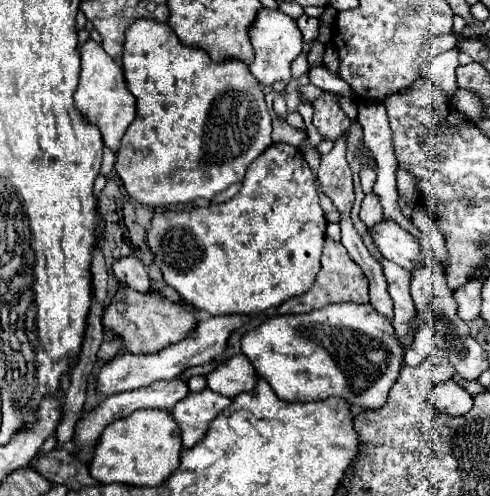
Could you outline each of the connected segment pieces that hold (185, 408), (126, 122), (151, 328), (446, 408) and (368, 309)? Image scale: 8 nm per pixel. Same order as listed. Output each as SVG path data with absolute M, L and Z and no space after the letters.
M204 388L202 392L190 392L184 400L180 400L174 406L172 416L182 430L182 444L186 448L196 446L206 436L210 422L230 404L232 398L220 396L210 388Z
M88 40L82 48L80 48L80 56L82 56L82 72L80 72L80 84L78 90L74 94L74 102L76 108L94 124L98 124L104 144L110 146L114 152L120 146L120 140L126 132L126 128L130 126L130 122L134 120L134 112L136 112L136 102L134 96L130 94L126 80L124 80L124 70L120 64L116 64L106 52L104 48L94 42Z
M120 288L114 302L106 308L102 322L104 326L110 326L124 340L124 348L128 352L144 354L144 352L158 352L160 348L172 342L180 342L196 326L196 316L194 312L184 312L180 304L170 302L160 294L140 296L140 292Z
M446 380L442 384L436 384L428 396L432 404L450 416L464 416L472 408L472 396L466 392L464 386L460 386L454 380Z
M348 302L328 304L308 314L268 318L242 336L242 352L250 360L258 376L264 378L272 386L276 396L286 402L308 402L336 396L364 410L376 410L386 404L388 392L394 386L400 368L404 366L404 348L400 346L390 320L370 304Z

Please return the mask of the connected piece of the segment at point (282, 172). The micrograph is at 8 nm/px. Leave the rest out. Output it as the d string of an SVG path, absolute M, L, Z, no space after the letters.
M272 144L266 152L262 152L248 168L246 178L242 182L242 190L230 198L224 204L210 204L208 208L192 208L192 210L166 210L166 212L156 212L152 218L152 228L148 230L148 246L154 254L156 264L160 264L160 270L164 274L164 282L172 286L180 298L188 304L192 304L198 310L204 310L212 316L224 316L224 314L262 314L270 308L278 308L282 302L304 294L310 286L312 280L316 278L316 272L320 270L320 254L322 254L322 244L324 244L324 232L326 232L326 218L324 212L318 204L318 194L316 194L316 184L314 176L308 168L308 162L304 160L304 152L300 148L294 148L290 144Z

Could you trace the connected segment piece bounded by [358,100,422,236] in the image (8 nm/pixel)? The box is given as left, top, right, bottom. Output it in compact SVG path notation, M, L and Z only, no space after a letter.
M366 100L366 102L360 102L358 104L358 122L362 124L364 128L364 144L372 150L374 158L376 158L376 184L374 184L374 192L380 196L380 202L382 202L382 208L384 208L384 214L394 218L394 222L398 222L402 228L406 228L410 234L414 236L422 236L420 230L416 230L412 226L412 222L398 214L398 204L396 204L396 198L398 198L398 192L396 192L396 168L398 168L398 160L396 160L396 154L394 154L394 144L392 144L392 130L390 130L390 124L388 124L388 116L386 116L386 108L382 102L376 102L376 100Z

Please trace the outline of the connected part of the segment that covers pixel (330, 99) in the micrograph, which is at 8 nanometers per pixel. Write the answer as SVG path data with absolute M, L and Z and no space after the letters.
M324 92L320 98L312 102L314 106L314 126L322 134L322 138L336 140L350 128L350 118L342 110L338 98L332 92Z

